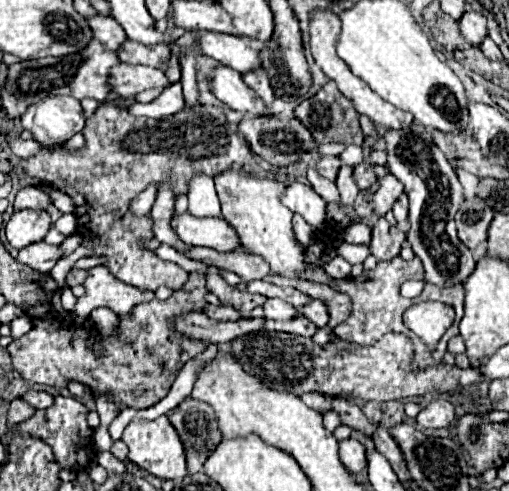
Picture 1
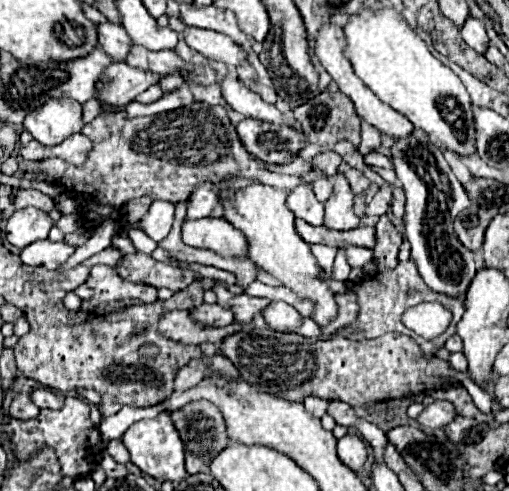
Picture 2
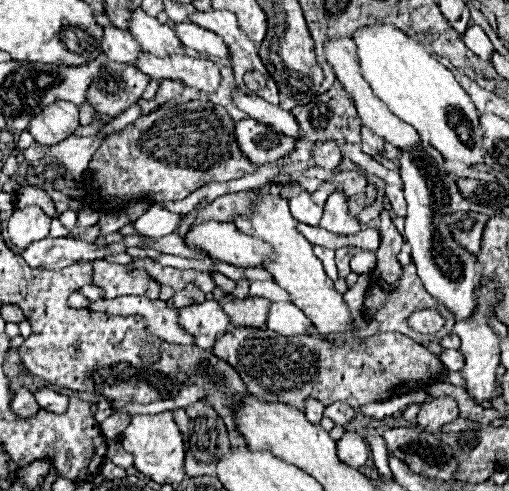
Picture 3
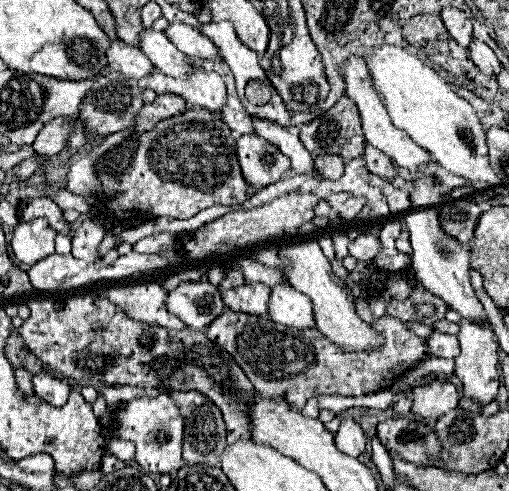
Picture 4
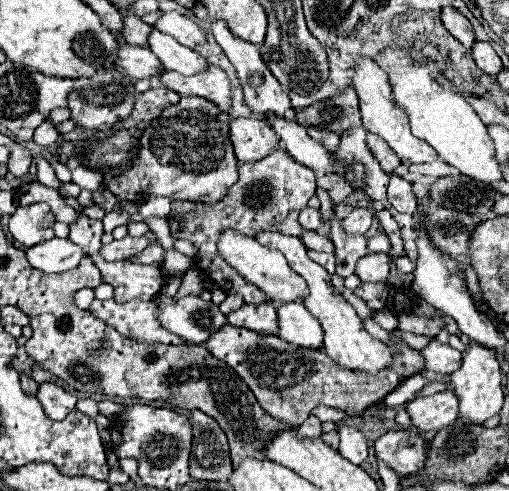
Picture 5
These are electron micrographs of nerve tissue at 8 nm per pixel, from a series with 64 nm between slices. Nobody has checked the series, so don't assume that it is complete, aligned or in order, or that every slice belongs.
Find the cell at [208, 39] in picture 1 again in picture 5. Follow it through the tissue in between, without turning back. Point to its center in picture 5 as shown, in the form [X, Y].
[186, 32]

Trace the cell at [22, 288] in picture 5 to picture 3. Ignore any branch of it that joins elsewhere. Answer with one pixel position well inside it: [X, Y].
[75, 349]

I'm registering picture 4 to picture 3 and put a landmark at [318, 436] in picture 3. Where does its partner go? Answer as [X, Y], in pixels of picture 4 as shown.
[316, 426]

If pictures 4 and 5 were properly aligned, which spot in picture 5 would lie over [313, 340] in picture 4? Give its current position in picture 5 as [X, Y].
[315, 352]

